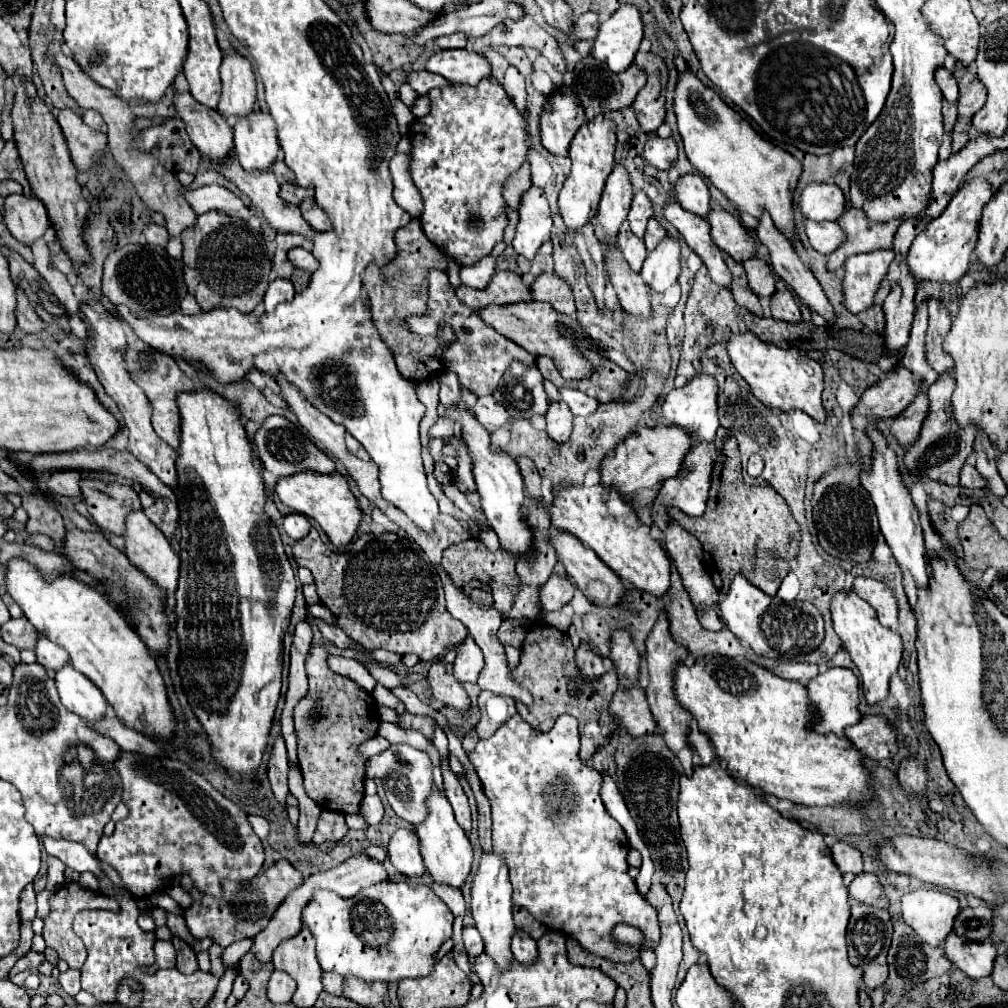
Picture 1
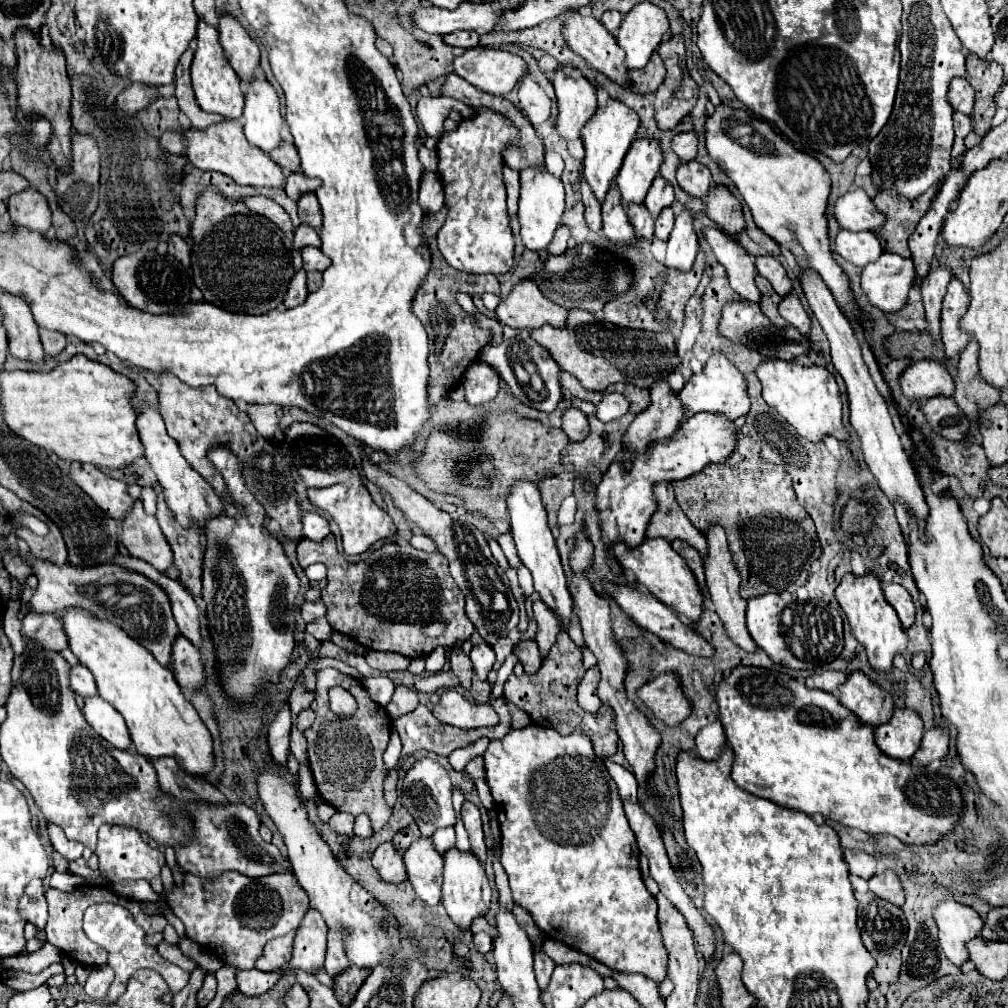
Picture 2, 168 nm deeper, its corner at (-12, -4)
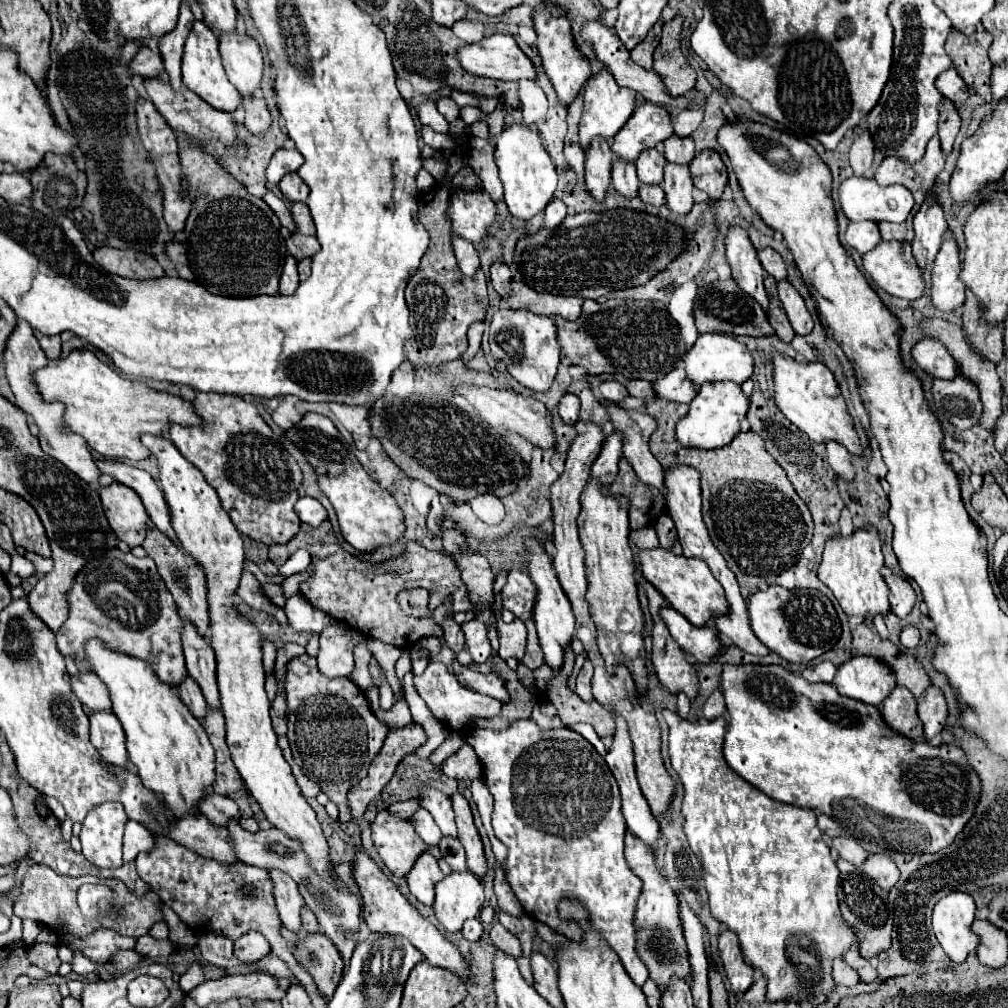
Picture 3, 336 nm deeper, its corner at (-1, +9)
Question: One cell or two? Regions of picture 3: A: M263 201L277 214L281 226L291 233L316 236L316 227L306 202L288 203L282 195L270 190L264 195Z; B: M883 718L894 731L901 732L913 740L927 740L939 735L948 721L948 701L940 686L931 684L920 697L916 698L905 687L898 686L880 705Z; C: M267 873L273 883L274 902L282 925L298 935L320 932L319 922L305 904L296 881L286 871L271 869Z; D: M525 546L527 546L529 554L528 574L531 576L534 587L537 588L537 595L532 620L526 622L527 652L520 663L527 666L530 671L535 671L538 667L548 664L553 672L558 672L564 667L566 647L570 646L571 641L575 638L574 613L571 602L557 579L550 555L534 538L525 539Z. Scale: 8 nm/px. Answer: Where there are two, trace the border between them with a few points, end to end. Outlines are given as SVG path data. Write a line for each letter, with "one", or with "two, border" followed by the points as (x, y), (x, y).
A: two, border (289, 203), (289, 209), (297, 231)
B: two, border (916, 698), (916, 713), (923, 725), (925, 739)
C: two, border (304, 903), (299, 911), (303, 931)
D: two, border (533, 619), (537, 641), (544, 663)

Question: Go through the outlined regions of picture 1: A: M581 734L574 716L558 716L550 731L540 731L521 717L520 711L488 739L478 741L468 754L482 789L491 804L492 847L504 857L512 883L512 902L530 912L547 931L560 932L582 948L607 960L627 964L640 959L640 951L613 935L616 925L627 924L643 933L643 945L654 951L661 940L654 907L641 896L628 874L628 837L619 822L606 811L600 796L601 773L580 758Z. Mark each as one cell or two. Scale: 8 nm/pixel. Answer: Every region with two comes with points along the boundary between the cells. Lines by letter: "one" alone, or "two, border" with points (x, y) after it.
A: one

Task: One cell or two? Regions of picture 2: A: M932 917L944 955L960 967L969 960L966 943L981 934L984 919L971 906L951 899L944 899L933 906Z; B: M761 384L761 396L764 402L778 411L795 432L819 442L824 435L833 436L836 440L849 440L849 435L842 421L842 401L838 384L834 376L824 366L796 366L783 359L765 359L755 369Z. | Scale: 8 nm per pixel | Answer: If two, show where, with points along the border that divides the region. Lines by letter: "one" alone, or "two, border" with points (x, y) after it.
A: one
B: one

